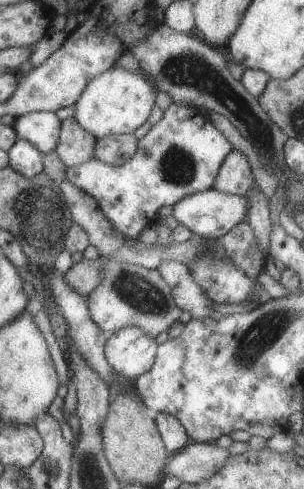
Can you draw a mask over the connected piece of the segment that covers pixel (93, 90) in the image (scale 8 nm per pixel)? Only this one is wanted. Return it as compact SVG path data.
M113 66L88 81L75 104L73 117L82 125L82 129L92 133L96 139L117 134L135 134L148 121L158 93L154 82L146 74Z

